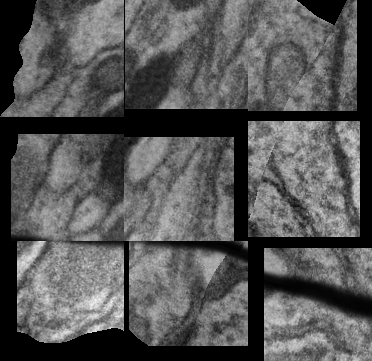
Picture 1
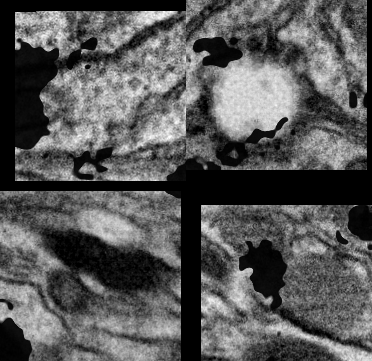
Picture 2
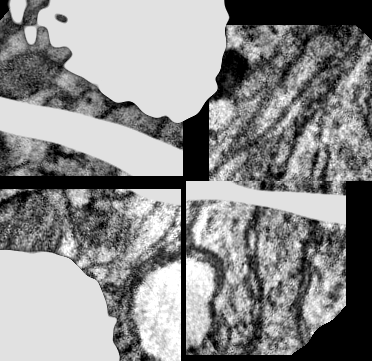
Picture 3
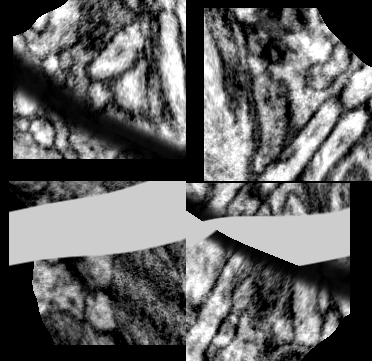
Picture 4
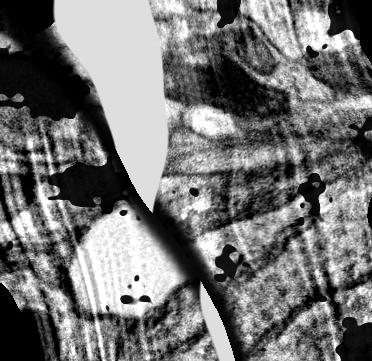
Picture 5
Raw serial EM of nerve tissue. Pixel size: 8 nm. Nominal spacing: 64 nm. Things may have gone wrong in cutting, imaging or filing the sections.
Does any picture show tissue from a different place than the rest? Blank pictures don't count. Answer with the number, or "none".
4

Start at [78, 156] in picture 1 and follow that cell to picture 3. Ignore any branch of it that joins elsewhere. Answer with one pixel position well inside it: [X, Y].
[70, 79]

